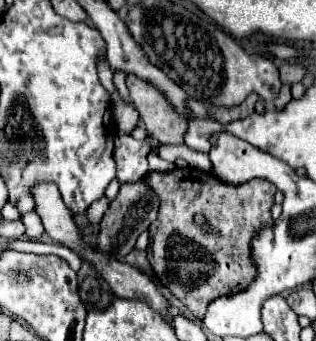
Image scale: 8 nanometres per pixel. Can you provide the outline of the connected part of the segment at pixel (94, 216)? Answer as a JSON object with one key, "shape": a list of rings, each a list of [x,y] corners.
{"shape":[[[103,197],[101,201],[97,201],[97,203],[93,203],[89,209],[87,209],[87,219],[89,219],[89,223],[91,225],[97,225],[99,221],[101,221],[101,217],[103,217],[103,213],[105,213],[105,209],[109,207],[109,201]]]}

